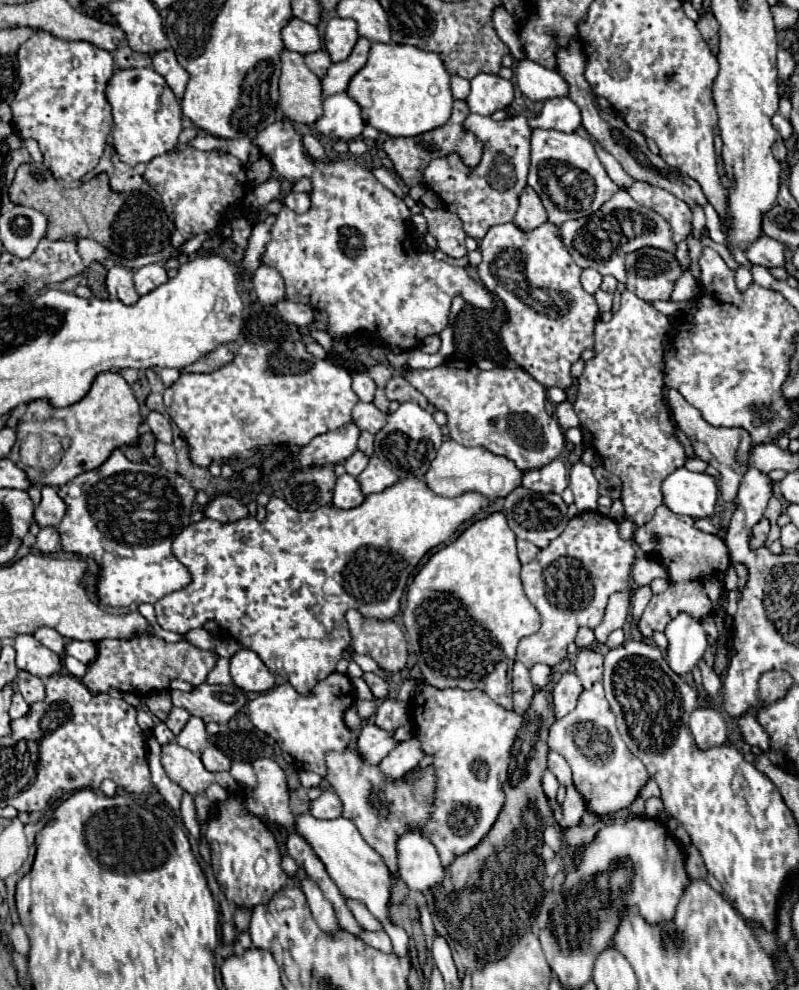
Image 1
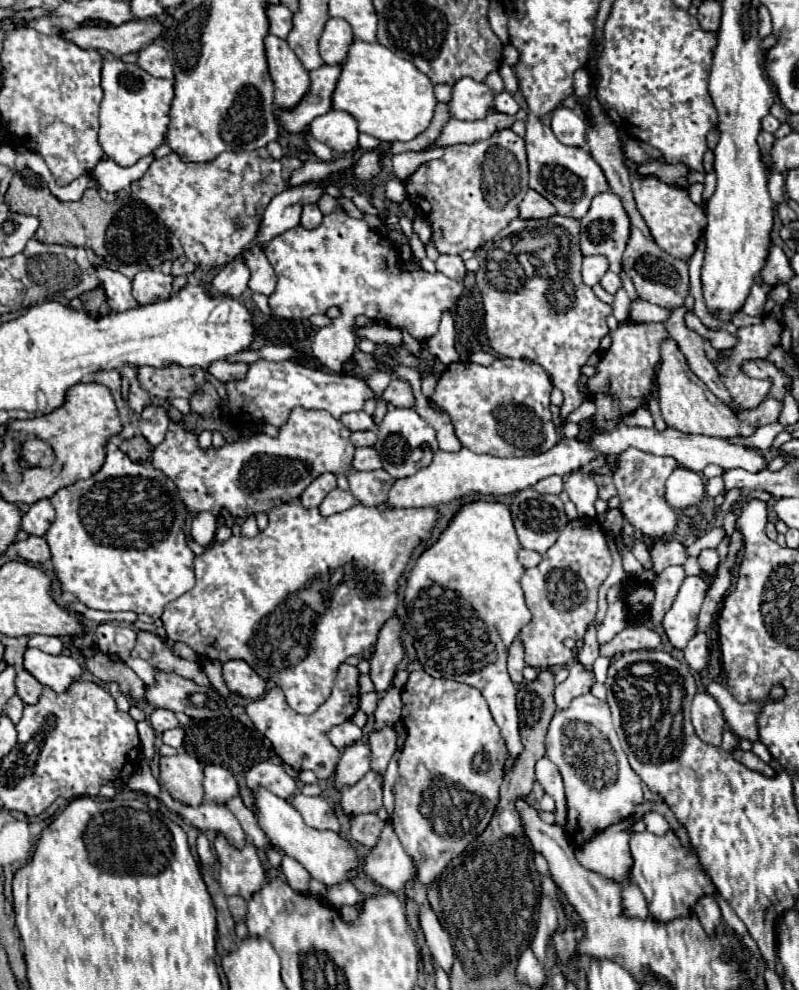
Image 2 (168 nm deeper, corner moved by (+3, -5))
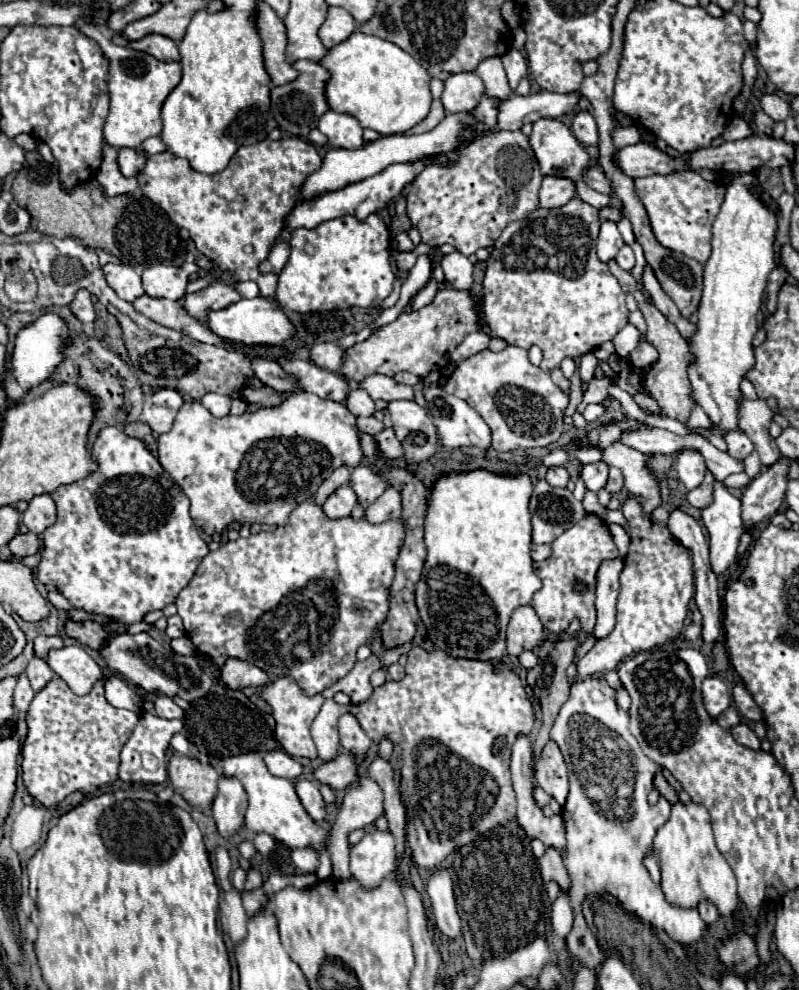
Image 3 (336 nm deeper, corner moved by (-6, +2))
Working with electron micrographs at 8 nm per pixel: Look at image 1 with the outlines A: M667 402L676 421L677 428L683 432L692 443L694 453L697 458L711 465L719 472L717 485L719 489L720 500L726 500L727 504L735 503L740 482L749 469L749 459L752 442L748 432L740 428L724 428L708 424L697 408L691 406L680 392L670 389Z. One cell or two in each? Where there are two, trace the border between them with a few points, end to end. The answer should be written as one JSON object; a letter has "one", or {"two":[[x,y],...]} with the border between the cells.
{"A":"one"}

